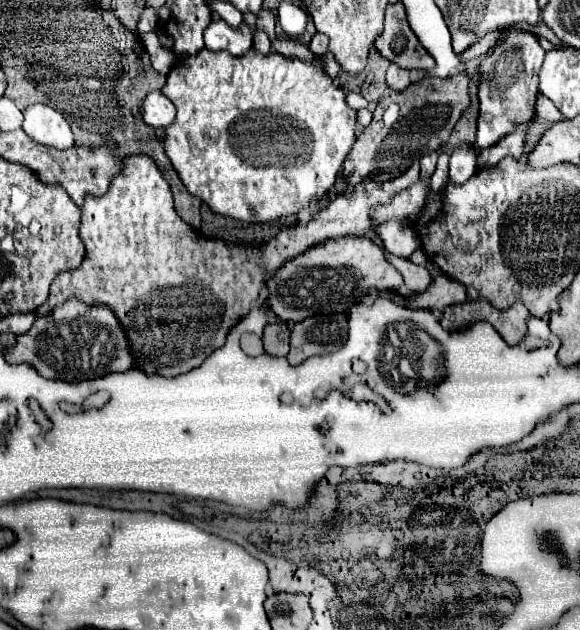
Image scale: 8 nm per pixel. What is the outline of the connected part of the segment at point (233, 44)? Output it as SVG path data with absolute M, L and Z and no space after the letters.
M213 21L204 30L205 47L212 51L229 51L231 55L245 55L253 47L253 29L229 29L225 21Z

